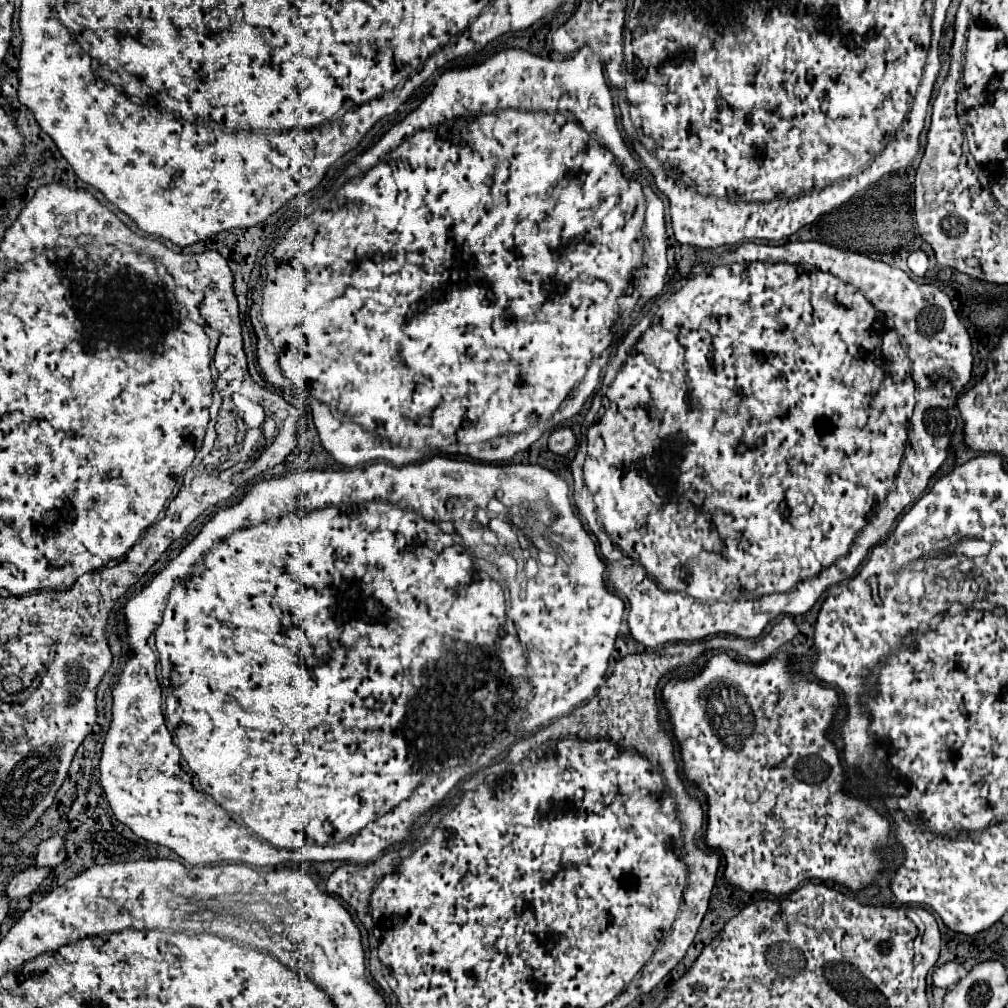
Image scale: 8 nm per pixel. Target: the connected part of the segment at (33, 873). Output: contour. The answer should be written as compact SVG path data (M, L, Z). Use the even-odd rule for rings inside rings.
M26 867L22 873L18 873L10 885L6 887L6 897L8 899L18 899L18 897L28 897L38 889L38 885L48 877L50 871L46 869L36 869L36 867Z

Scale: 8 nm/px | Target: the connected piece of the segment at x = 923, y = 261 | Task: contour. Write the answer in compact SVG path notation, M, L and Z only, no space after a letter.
M920 249L912 251L910 257L908 257L908 267L910 267L910 271L914 275L922 277L926 273L926 269L928 269L928 255L924 251L920 251Z

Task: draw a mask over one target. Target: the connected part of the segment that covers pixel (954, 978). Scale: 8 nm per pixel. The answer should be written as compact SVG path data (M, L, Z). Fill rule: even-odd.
M950 961L950 963L944 963L944 965L934 969L932 983L936 987L950 989L950 987L954 987L960 981L960 977L962 977L962 965L958 965L956 961Z

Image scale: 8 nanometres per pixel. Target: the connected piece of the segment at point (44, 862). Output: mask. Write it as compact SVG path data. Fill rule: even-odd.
M54 835L48 841L40 843L38 853L36 853L36 867L48 867L54 869L56 865L60 865L66 859L66 851L64 851L64 837Z

